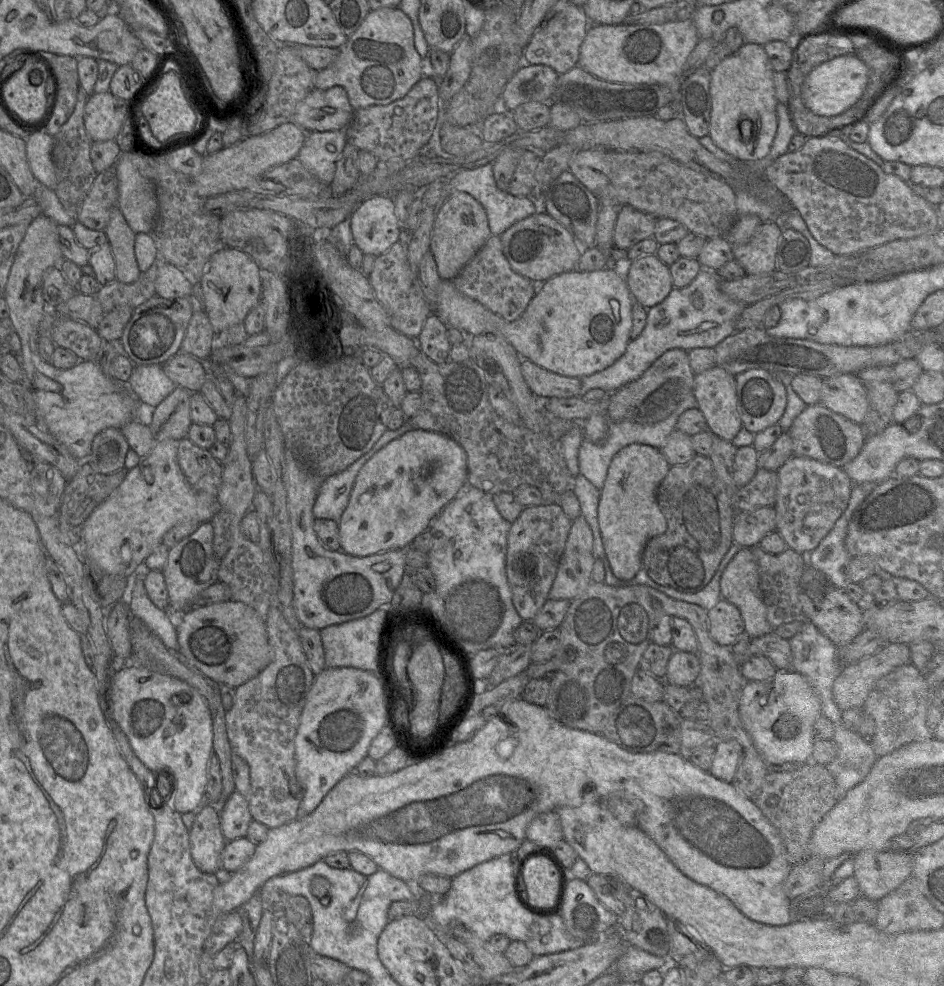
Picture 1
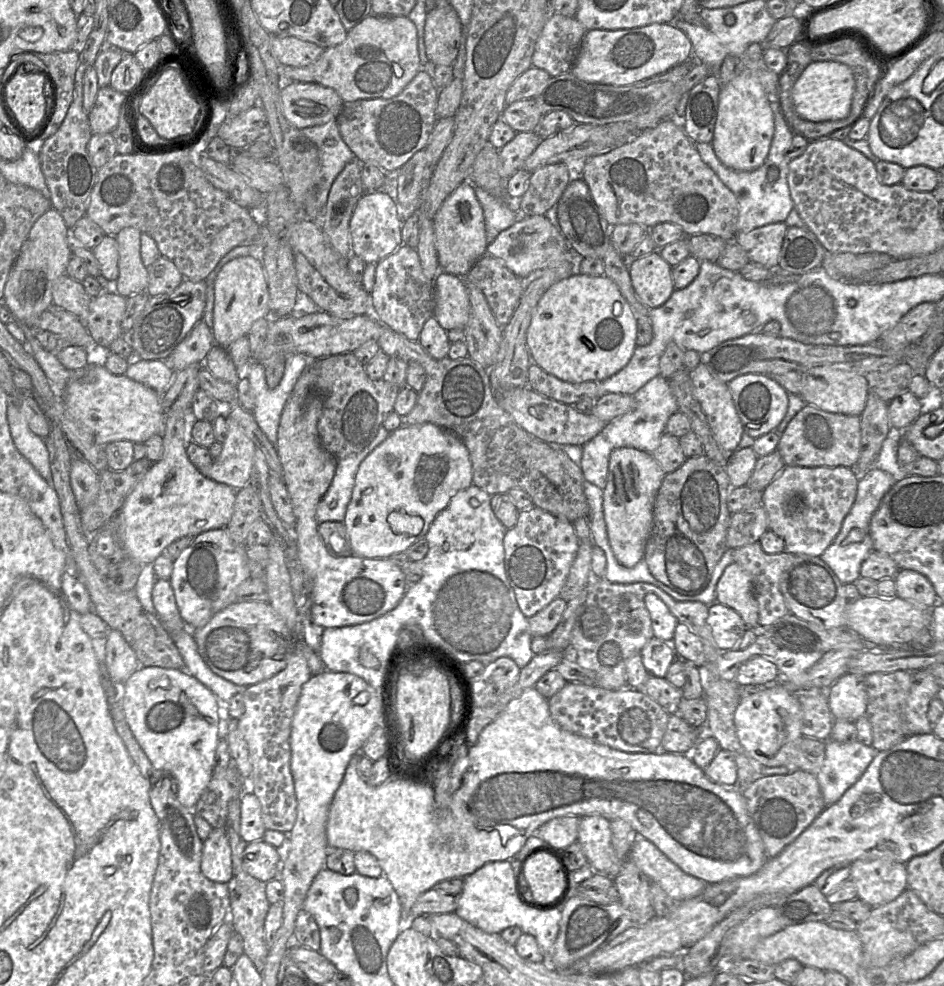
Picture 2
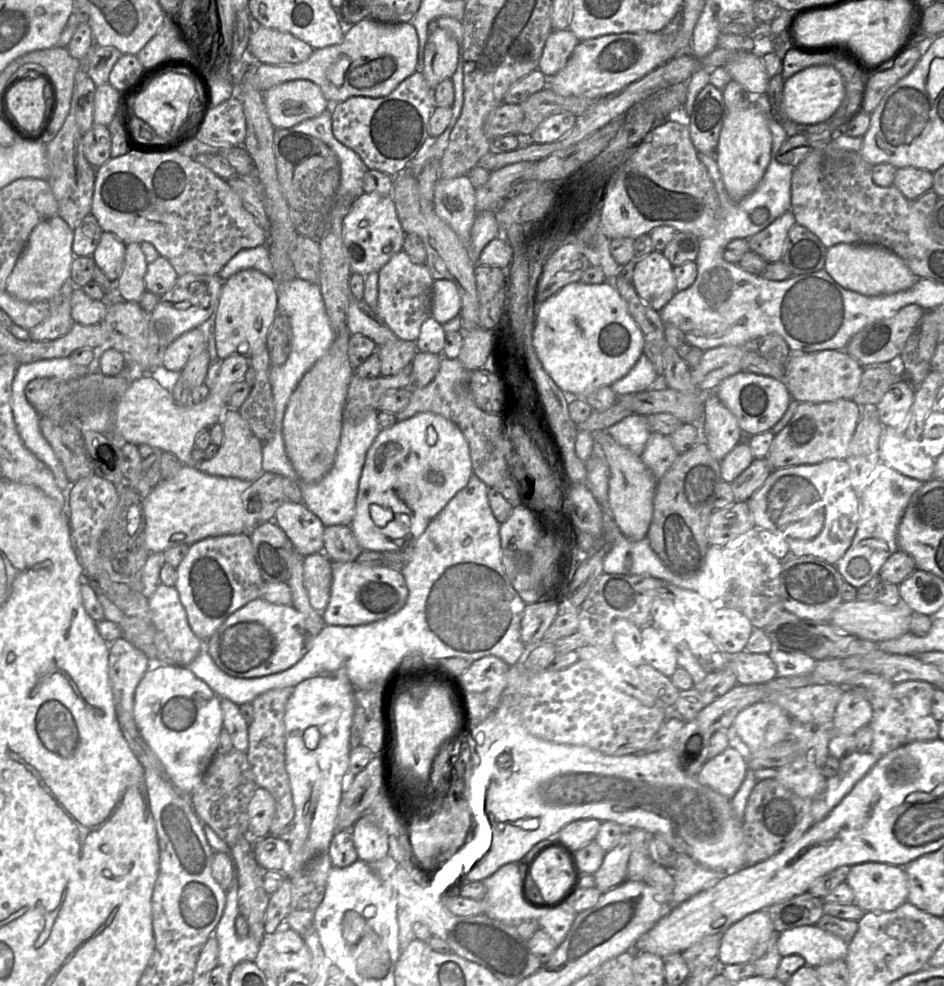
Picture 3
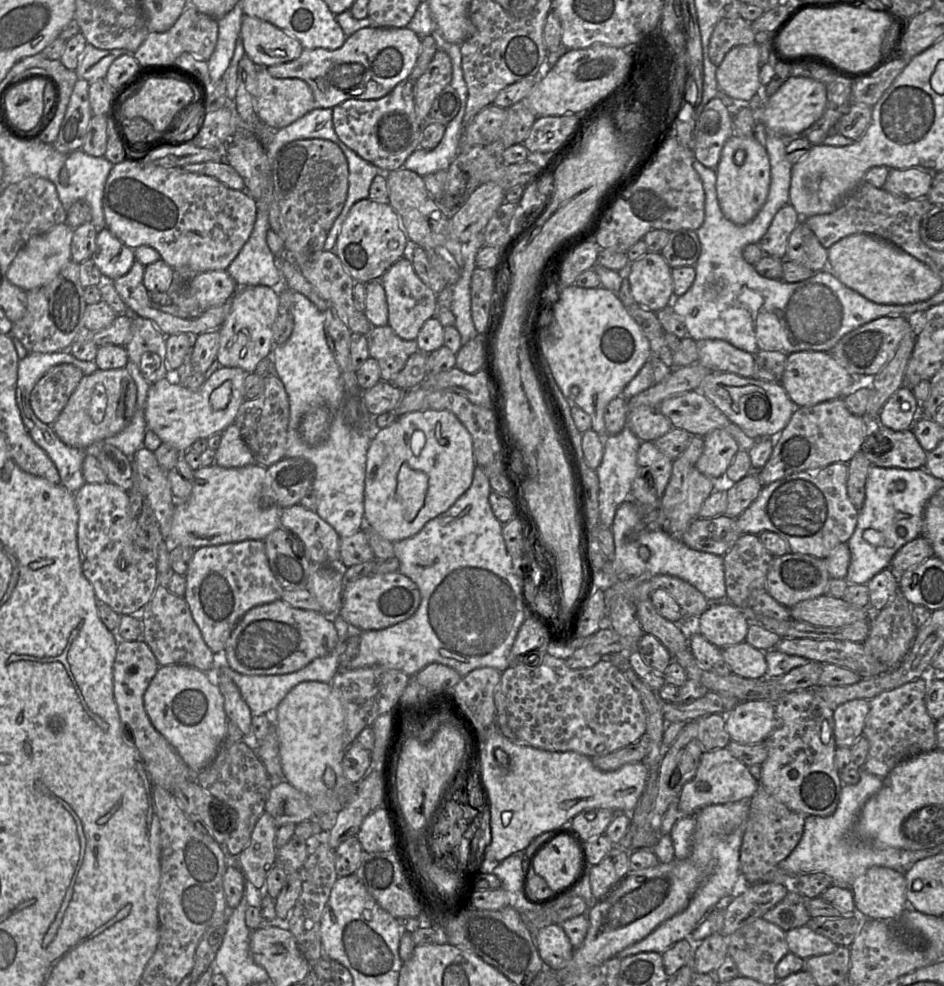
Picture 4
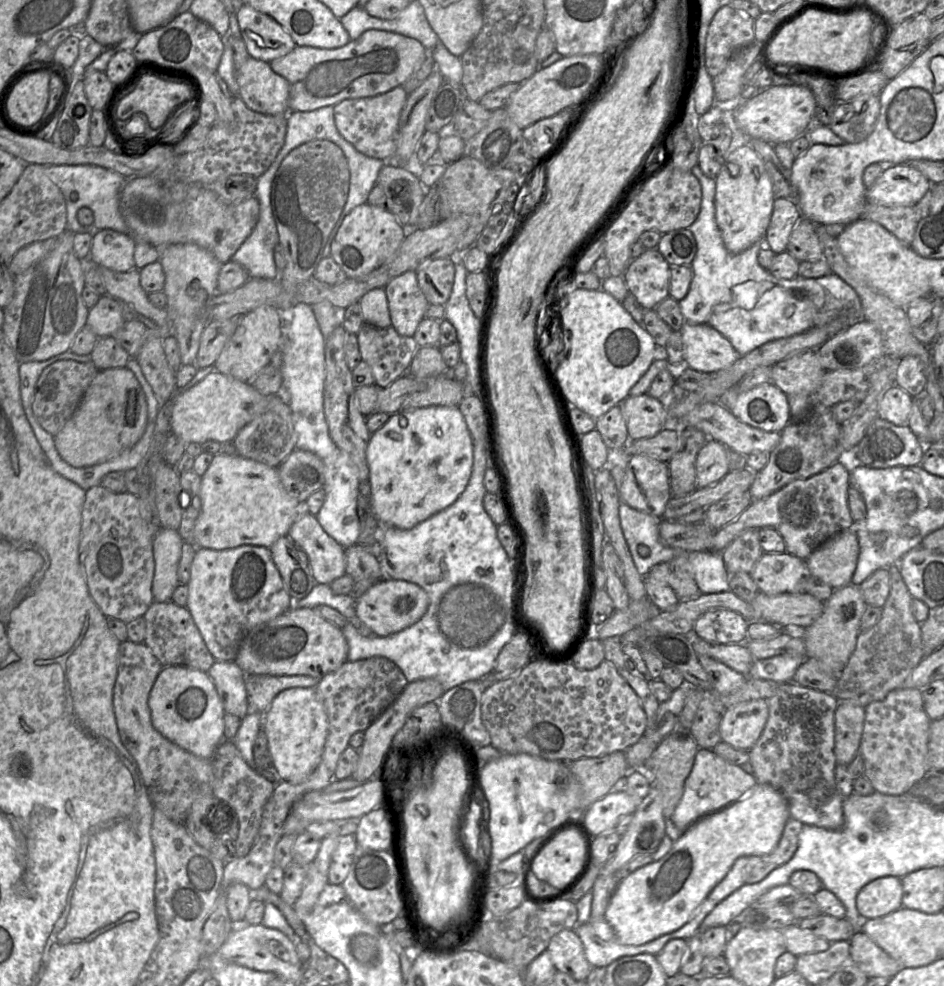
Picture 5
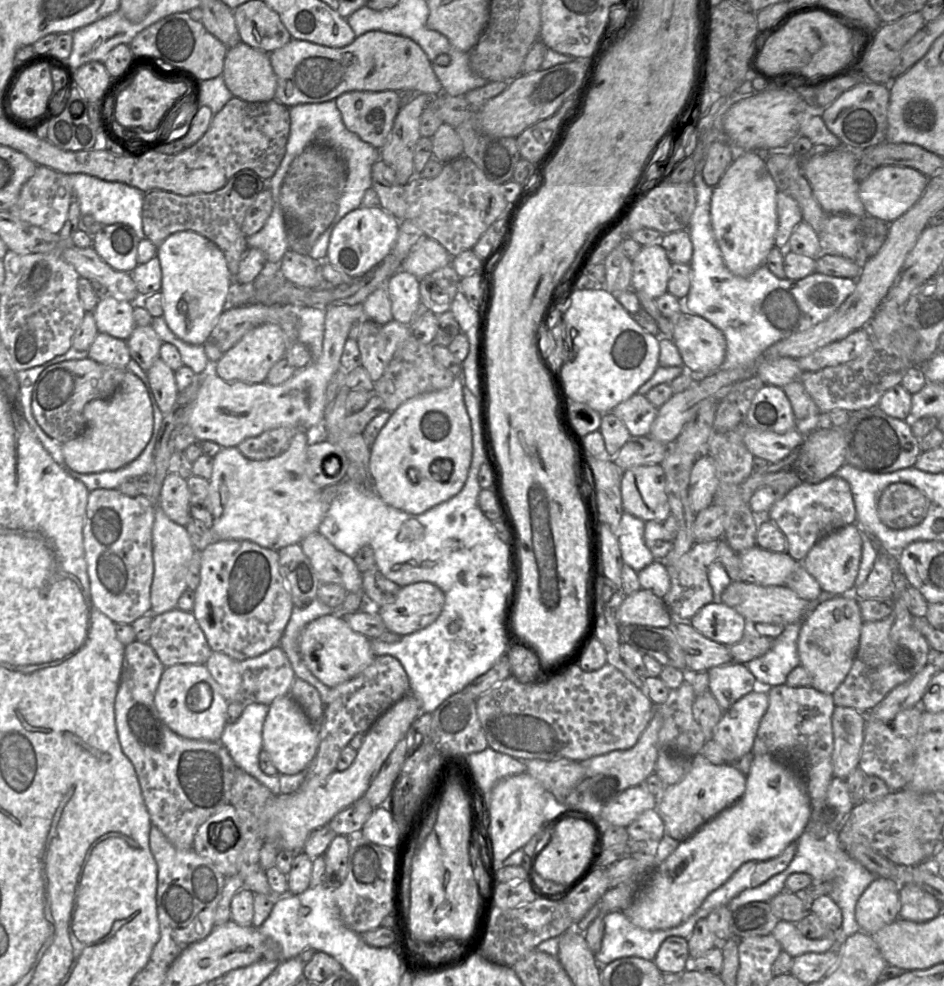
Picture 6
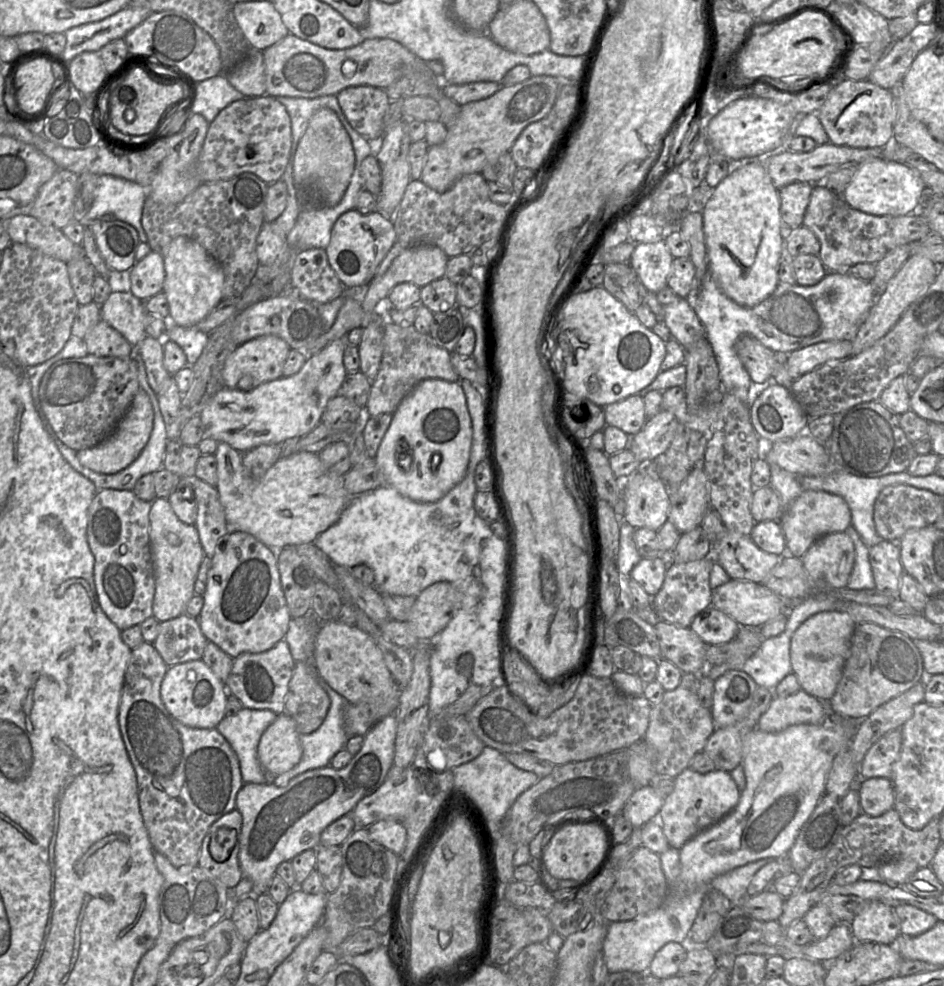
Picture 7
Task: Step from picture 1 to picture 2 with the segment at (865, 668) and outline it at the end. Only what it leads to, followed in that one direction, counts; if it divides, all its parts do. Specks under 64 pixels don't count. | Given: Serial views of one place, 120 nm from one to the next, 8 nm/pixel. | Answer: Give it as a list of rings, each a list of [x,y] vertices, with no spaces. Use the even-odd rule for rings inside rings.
[[[844,674],[827,689],[827,698],[834,720],[855,722],[868,706],[865,676]]]

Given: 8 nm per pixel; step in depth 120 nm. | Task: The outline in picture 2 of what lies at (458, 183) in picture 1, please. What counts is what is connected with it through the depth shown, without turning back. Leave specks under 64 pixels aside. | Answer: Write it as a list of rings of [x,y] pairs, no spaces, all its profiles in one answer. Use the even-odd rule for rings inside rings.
[[[474,186],[474,191],[483,210],[486,239],[489,244],[500,232],[512,226],[521,214],[520,211],[513,210],[479,186]]]

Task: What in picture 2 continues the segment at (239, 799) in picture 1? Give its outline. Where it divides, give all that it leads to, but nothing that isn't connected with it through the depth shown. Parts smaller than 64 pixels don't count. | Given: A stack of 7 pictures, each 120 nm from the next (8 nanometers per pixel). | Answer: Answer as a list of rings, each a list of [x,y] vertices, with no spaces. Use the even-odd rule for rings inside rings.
[[[243,793],[240,797],[240,836],[247,842],[262,840],[266,831],[261,804],[253,793]]]

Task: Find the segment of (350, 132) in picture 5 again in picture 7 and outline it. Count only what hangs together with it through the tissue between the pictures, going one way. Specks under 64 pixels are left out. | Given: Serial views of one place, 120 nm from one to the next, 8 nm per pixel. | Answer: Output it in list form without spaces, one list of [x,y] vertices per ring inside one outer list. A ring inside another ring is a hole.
[[[361,85],[336,95],[350,125],[362,136],[377,143],[385,132],[384,116],[391,102],[382,88]]]

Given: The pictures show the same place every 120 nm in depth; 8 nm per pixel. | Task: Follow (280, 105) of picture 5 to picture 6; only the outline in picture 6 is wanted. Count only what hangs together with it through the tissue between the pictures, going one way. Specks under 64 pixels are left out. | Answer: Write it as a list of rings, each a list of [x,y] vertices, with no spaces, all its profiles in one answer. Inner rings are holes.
[[[244,42],[228,49],[222,76],[233,97],[251,103],[275,98],[277,78],[269,54]]]

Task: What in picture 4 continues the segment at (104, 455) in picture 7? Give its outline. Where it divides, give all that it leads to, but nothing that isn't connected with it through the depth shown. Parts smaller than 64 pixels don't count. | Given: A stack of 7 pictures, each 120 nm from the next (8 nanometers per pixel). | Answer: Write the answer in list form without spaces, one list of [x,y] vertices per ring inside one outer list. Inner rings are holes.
[[[125,367],[110,370],[97,369],[94,373],[81,378],[67,404],[51,426],[65,444],[84,450],[96,441],[102,441],[121,432],[130,423],[135,413],[136,403],[137,387]]]

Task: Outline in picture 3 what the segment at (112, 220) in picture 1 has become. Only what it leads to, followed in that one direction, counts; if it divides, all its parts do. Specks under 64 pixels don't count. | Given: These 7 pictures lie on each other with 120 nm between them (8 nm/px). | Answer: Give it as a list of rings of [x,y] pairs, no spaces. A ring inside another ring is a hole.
[[[140,243],[127,244],[123,270],[117,279],[119,294],[125,301],[139,303],[146,291],[144,276],[147,265]]]

